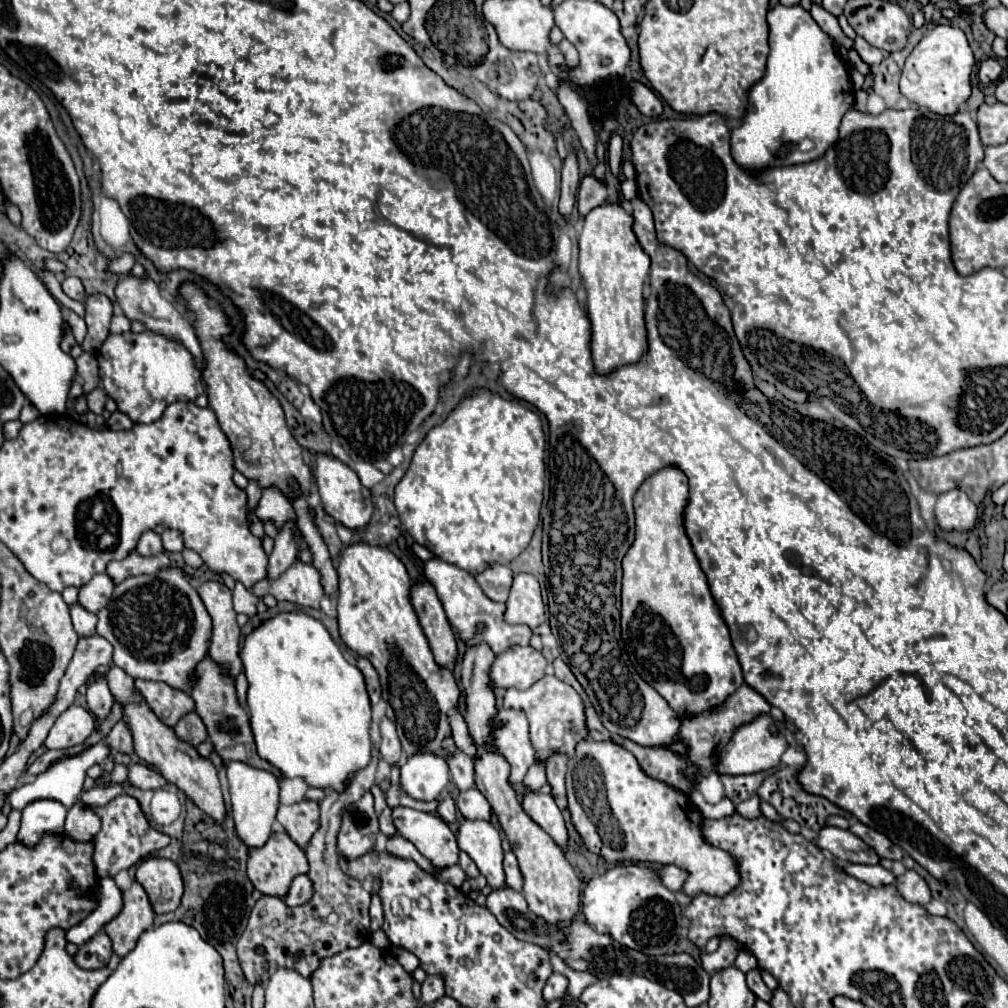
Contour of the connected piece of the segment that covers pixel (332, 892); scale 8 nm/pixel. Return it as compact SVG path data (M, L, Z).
M373 746L373 758L367 768L359 770L355 778L349 782L347 790L337 794L333 790L327 792L321 802L321 828L313 834L305 854L309 860L309 880L313 882L313 896L303 906L281 906L281 898L277 896L261 896L253 906L251 918L247 922L245 932L237 942L237 954L241 968L251 984L257 980L267 980L275 974L277 968L293 968L301 976L309 978L313 970L319 966L319 960L325 956L333 956L345 948L357 948L367 942L371 936L369 930L369 902L371 894L363 890L361 882L347 876L341 868L335 844L337 832L341 826L343 812L355 804L373 786L373 776L377 768L377 746Z

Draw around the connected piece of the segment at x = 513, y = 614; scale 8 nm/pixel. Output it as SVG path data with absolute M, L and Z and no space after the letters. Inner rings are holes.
M517 574L513 578L503 620L507 624L525 624L529 628L535 628L547 620L541 586L533 574Z

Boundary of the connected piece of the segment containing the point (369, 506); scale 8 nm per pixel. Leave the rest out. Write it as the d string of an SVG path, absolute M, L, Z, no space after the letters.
M315 454L315 468L313 476L317 482L317 490L327 514L339 520L347 528L363 528L373 516L373 502L369 502L369 490L359 482L355 470L351 470L345 462L329 454Z

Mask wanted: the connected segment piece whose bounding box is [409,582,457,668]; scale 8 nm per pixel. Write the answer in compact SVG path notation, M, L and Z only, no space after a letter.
M419 582L411 586L411 604L419 616L419 624L431 644L437 664L453 668L457 656L457 640L453 628L449 626L443 606L439 604L435 588L431 582Z

